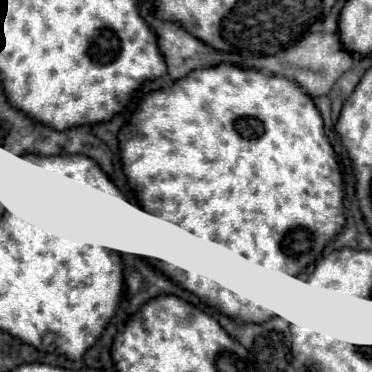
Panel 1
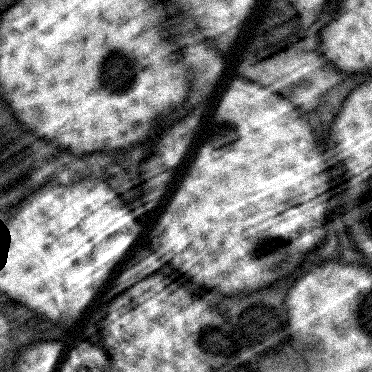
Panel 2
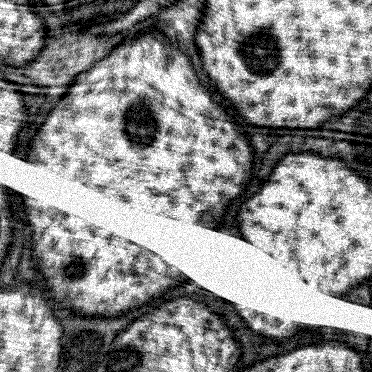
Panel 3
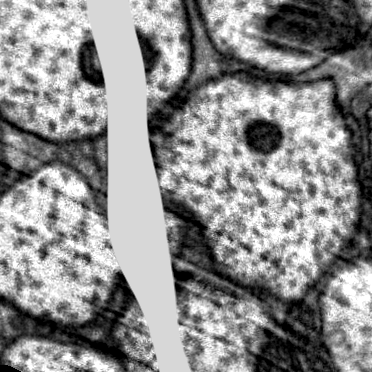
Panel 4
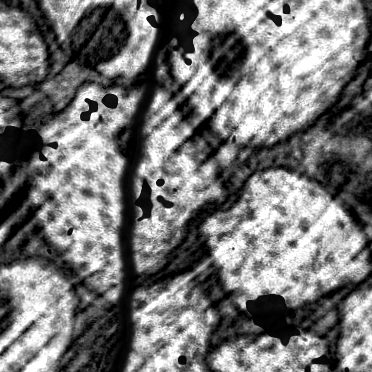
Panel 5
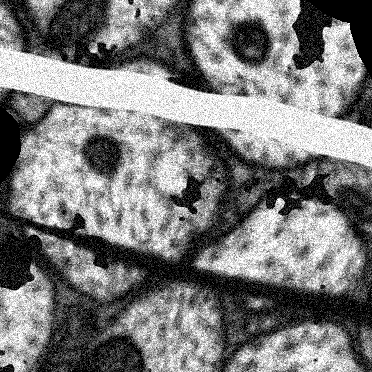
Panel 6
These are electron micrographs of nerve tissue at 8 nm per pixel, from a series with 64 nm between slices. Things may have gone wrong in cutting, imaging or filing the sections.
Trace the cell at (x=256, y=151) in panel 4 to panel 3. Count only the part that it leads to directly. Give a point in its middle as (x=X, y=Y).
(x=132, y=182)

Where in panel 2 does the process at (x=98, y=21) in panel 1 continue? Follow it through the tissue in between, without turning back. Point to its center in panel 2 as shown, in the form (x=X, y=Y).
(x=84, y=62)

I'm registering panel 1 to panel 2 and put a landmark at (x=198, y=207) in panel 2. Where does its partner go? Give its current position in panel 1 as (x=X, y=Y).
(x=234, y=196)

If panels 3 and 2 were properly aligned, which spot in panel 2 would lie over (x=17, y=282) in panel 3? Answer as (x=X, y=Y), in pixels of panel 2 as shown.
(x=339, y=257)

